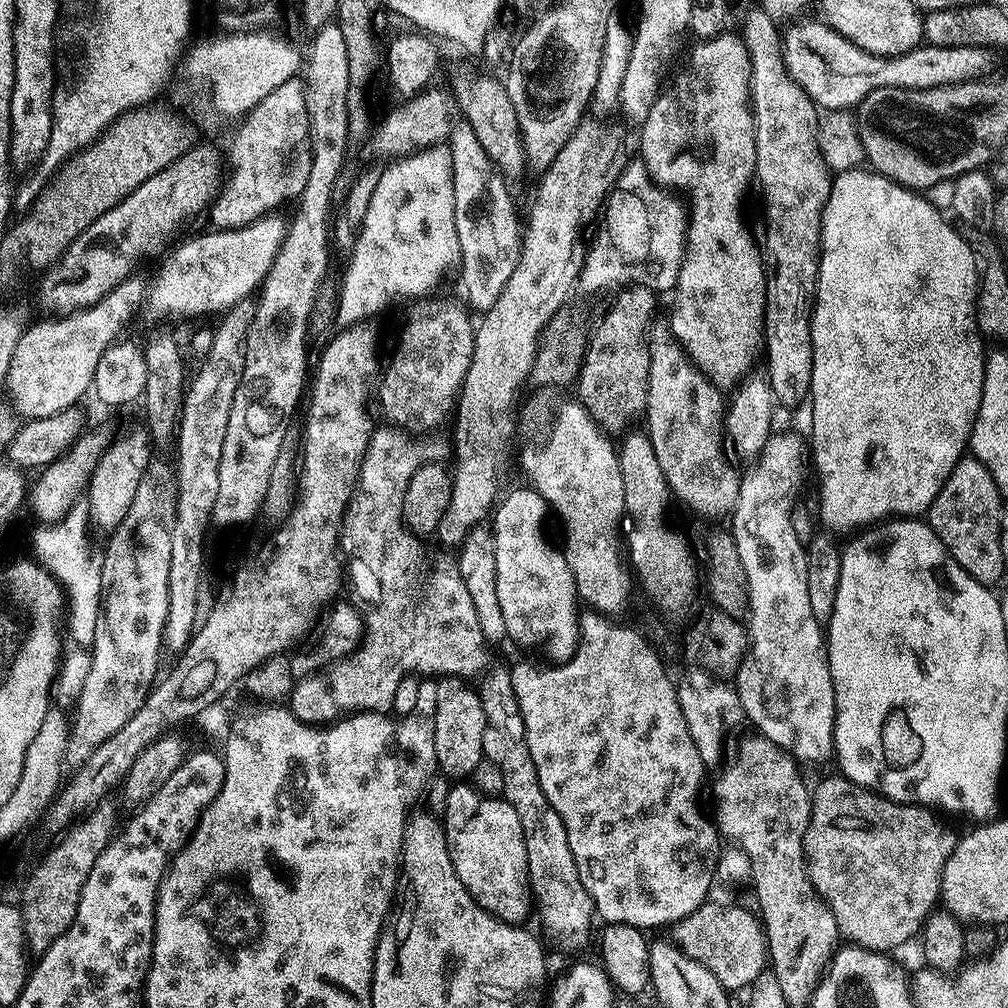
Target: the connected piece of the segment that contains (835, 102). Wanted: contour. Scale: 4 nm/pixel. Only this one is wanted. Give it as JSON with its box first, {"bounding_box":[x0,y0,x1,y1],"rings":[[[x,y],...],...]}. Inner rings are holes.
{"bounding_box":[782,19,989,110],"rings":[[[797,19],[783,29],[782,55],[790,78],[806,92],[820,110],[855,109],[860,101],[879,88],[937,88],[947,84],[965,84],[968,80],[981,79],[983,72],[980,71],[988,64],[989,53],[987,51],[970,46],[943,48],[929,43],[901,56],[875,56],[862,50],[819,19],[816,19],[817,21],[804,19]]]}

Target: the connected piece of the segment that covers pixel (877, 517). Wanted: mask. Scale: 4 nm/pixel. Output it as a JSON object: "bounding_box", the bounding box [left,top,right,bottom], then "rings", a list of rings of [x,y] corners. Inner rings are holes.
{"bounding_box":[810,166,986,533],"rings":[[[861,166],[861,167],[859,167],[859,168],[851,168],[851,169],[850,169],[850,170],[846,170],[846,171],[845,171],[845,172],[841,172],[841,173],[839,173],[839,175],[837,175],[837,176],[836,176],[836,177],[835,177],[835,179],[833,179],[833,181],[832,181],[832,189],[831,189],[831,190],[830,190],[830,198],[829,198],[829,199],[828,199],[828,201],[827,201],[827,202],[826,202],[826,206],[825,206],[825,207],[824,207],[824,213],[823,213],[823,214],[822,214],[822,226],[821,226],[821,227],[820,227],[820,269],[819,269],[819,270],[818,270],[818,282],[817,282],[817,283],[816,283],[816,303],[815,303],[815,304],[813,304],[813,306],[812,306],[812,391],[811,391],[811,393],[810,393],[810,405],[811,405],[811,404],[812,404],[812,448],[811,448],[811,444],[810,444],[810,456],[811,456],[811,459],[812,459],[812,456],[813,456],[813,458],[814,458],[814,459],[816,459],[816,468],[817,468],[817,470],[818,470],[818,471],[820,471],[820,514],[819,514],[819,510],[818,510],[818,516],[819,516],[819,519],[820,519],[820,520],[821,520],[821,518],[822,518],[822,519],[824,519],[824,520],[825,520],[825,522],[826,522],[826,523],[828,523],[828,524],[829,524],[829,525],[828,525],[828,524],[825,524],[825,525],[827,525],[827,527],[828,527],[828,528],[829,528],[829,529],[832,529],[832,530],[835,530],[835,531],[836,531],[836,532],[837,532],[837,533],[840,533],[840,532],[848,532],[848,531],[849,531],[849,532],[848,532],[848,533],[851,533],[851,532],[852,532],[852,531],[853,531],[853,530],[863,530],[863,529],[865,529],[865,528],[867,528],[867,527],[869,527],[869,526],[875,526],[875,525],[877,525],[877,524],[879,524],[879,523],[881,523],[881,522],[883,522],[883,521],[885,521],[885,520],[887,520],[887,519],[889,519],[889,518],[916,518],[916,517],[919,517],[919,516],[920,516],[920,515],[921,515],[921,514],[924,514],[924,513],[927,513],[927,511],[928,511],[928,507],[929,507],[929,506],[931,506],[931,505],[932,505],[932,503],[933,503],[933,502],[934,502],[934,498],[935,498],[935,497],[936,497],[936,495],[937,495],[937,494],[938,494],[938,490],[942,490],[942,486],[943,486],[943,485],[944,485],[944,483],[945,483],[945,482],[946,482],[946,478],[950,478],[950,474],[951,474],[951,473],[952,473],[952,471],[953,471],[953,470],[954,470],[954,466],[955,466],[955,465],[956,465],[956,464],[957,464],[957,463],[958,463],[958,462],[959,462],[959,461],[960,461],[960,459],[961,459],[961,458],[962,458],[962,457],[963,457],[963,456],[964,456],[964,455],[965,455],[965,454],[966,454],[966,449],[967,449],[967,448],[968,448],[968,447],[969,447],[969,444],[970,444],[970,441],[971,441],[971,438],[972,438],[972,427],[973,427],[973,426],[974,426],[974,422],[975,422],[975,421],[976,421],[976,415],[977,415],[977,414],[978,414],[978,406],[979,406],[979,405],[980,405],[980,403],[981,403],[981,402],[982,402],[982,386],[981,386],[981,385],[980,385],[980,378],[981,378],[981,375],[982,375],[982,365],[983,365],[983,363],[984,363],[984,361],[985,361],[985,359],[986,359],[986,347],[985,347],[985,348],[984,348],[984,344],[985,344],[985,345],[986,345],[986,340],[985,340],[985,337],[983,337],[983,336],[981,336],[981,335],[980,335],[980,327],[978,327],[978,325],[977,325],[977,324],[976,324],[976,296],[977,296],[977,295],[978,295],[978,294],[979,294],[979,292],[980,292],[980,279],[979,279],[979,278],[978,278],[978,266],[974,266],[974,258],[975,258],[975,257],[976,257],[976,254],[975,254],[975,251],[974,251],[974,248],[973,248],[973,245],[972,245],[972,244],[971,244],[971,243],[970,243],[970,244],[969,244],[969,245],[968,245],[968,244],[967,244],[967,242],[966,242],[966,241],[964,241],[964,236],[963,236],[963,234],[962,234],[962,233],[960,233],[960,232],[959,232],[959,230],[958,230],[958,229],[956,229],[956,228],[955,228],[955,226],[954,226],[954,225],[952,225],[952,224],[951,224],[951,222],[950,222],[950,221],[948,221],[948,220],[947,220],[947,218],[946,218],[946,217],[944,217],[944,216],[947,216],[947,215],[945,215],[945,213],[944,213],[944,212],[943,212],[943,211],[941,211],[941,209],[939,209],[939,208],[936,208],[936,207],[934,207],[934,206],[933,206],[933,204],[931,204],[931,203],[930,203],[930,202],[929,202],[929,201],[928,201],[928,198],[927,198],[927,195],[924,195],[924,194],[921,194],[921,193],[920,193],[920,192],[919,192],[919,191],[916,191],[916,190],[913,190],[913,189],[910,189],[910,188],[904,188],[904,187],[902,187],[902,186],[901,186],[901,184],[896,184],[896,183],[895,183],[895,182],[893,182],[893,181],[892,181],[892,180],[891,180],[891,179],[890,179],[890,178],[886,178],[886,177],[885,177],[885,176],[882,176],[882,175],[880,175],[880,173],[879,173],[879,172],[874,172],[874,171],[871,171],[871,170],[869,170],[869,169],[868,169],[868,168],[867,168],[867,167],[864,167],[864,166]]]}

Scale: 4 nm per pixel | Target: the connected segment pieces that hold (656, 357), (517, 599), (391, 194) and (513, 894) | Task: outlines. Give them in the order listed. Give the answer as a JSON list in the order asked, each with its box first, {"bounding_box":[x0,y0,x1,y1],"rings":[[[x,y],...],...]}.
[{"bounding_box":[646,323,741,517],"rings":[[[653,323],[648,329],[648,353],[650,354],[650,378],[648,379],[648,407],[646,409],[646,431],[654,446],[658,466],[666,474],[668,491],[688,508],[693,508],[702,516],[727,517],[736,507],[740,497],[741,475],[728,465],[724,454],[725,437],[722,435],[726,400],[717,388],[693,363],[684,347],[676,340],[667,323]]]},{"bounding_box":[490,486,580,662],"rings":[[[531,486],[523,487],[514,489],[508,497],[505,495],[504,505],[502,500],[490,520],[493,532],[490,539],[496,546],[498,562],[498,602],[502,606],[502,619],[506,621],[509,641],[517,640],[528,648],[534,647],[535,644],[545,644],[549,654],[553,656],[551,659],[563,662],[572,657],[580,642],[580,622],[578,611],[576,612],[576,604],[578,605],[576,583],[570,574],[570,566],[566,562],[563,551],[557,545],[555,548],[544,533],[544,519],[550,516],[548,505]]]},{"bounding_box":[336,146,461,326],"rings":[[[437,146],[431,149],[425,149],[422,152],[405,157],[403,160],[393,163],[391,166],[385,167],[381,180],[377,184],[377,190],[370,200],[368,213],[366,214],[366,222],[364,229],[360,232],[359,240],[356,247],[350,254],[352,266],[346,278],[344,290],[340,296],[340,305],[336,308],[336,320],[340,326],[348,326],[350,324],[362,324],[371,321],[371,316],[376,316],[395,296],[412,296],[408,298],[424,298],[429,295],[431,288],[436,288],[440,284],[440,279],[461,263],[460,248],[458,240],[458,231],[455,230],[455,190],[452,181],[452,162],[449,149],[444,146]]]},{"bounding_box":[442,782,534,925],"rings":[[[456,782],[451,787],[444,800],[442,823],[450,858],[454,862],[458,878],[462,878],[462,886],[466,886],[470,898],[474,898],[474,902],[478,902],[478,906],[482,906],[490,915],[507,924],[523,925],[532,903],[534,904],[534,897],[528,879],[528,855],[522,834],[522,822],[518,822],[514,806],[510,806],[503,798],[483,794],[468,782]]]}]

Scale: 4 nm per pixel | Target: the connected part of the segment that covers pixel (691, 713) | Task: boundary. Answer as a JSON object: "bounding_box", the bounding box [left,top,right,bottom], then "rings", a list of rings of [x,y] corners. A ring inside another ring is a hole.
{"bounding_box":[676,670,746,769],"rings":[[[692,670],[684,681],[676,684],[676,693],[678,702],[682,706],[682,714],[686,718],[686,726],[690,730],[690,738],[694,738],[694,746],[698,746],[698,754],[705,769],[715,769],[725,759],[724,739],[746,720],[744,707],[735,687],[727,679]]]}

